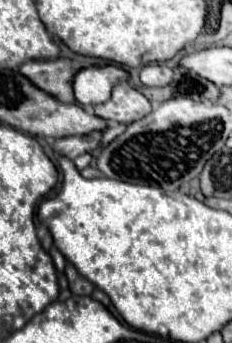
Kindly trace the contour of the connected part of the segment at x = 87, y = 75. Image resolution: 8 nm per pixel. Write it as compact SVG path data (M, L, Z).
M92 65L74 75L74 97L80 105L98 105L110 99L118 81L126 81L130 75L118 65Z

